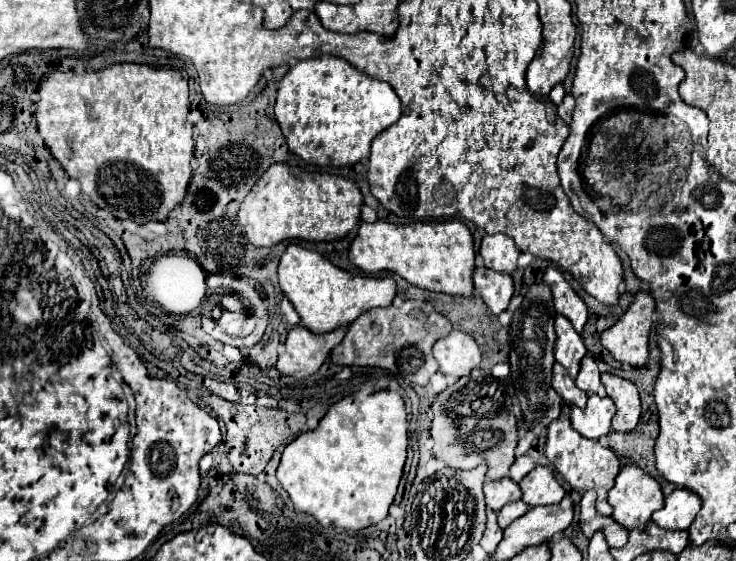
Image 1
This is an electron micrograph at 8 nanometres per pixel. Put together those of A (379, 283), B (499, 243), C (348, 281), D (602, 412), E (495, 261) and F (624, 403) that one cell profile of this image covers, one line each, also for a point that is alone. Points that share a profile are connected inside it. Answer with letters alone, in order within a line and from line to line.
A C
B E
D
F

